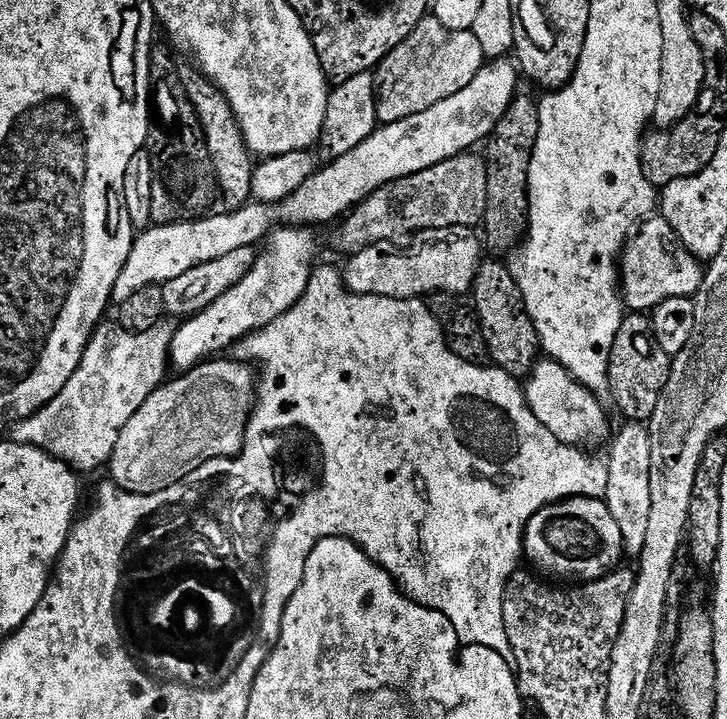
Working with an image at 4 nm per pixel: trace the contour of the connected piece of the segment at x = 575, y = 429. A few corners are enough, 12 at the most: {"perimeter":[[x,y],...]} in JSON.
{"perimeter":[[537,359],[522,387],[562,444],[607,434],[603,403],[557,360]]}

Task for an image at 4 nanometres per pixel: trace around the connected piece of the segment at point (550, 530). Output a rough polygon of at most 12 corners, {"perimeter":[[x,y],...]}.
{"perimeter":[[569,496],[524,527],[523,555],[577,581],[625,555],[603,499]]}

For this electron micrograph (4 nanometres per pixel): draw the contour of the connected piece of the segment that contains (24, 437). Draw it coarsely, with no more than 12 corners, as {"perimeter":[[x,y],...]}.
{"perimeter":[[173,325],[97,327],[13,444],[81,473],[170,368]]}

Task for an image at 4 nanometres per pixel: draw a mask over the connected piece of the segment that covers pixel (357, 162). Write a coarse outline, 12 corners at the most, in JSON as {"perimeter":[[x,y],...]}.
{"perimeter":[[511,59],[380,124],[277,199],[158,224],[132,241],[111,303],[337,221],[382,186],[483,145],[516,97]]}

